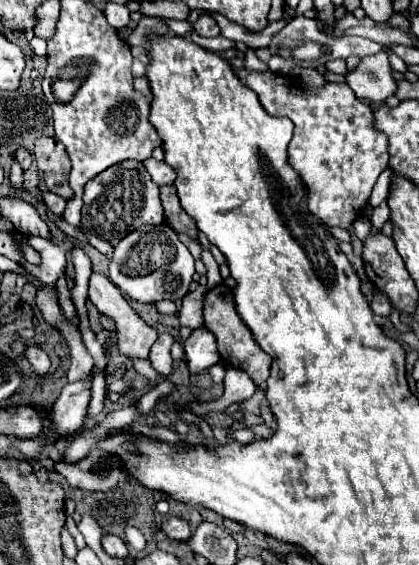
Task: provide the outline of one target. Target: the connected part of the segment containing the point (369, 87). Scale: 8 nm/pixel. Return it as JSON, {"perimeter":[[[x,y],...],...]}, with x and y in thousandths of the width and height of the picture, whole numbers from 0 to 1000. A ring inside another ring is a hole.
{"perimeter":[[[916,88],[864,103],[854,120],[826,131],[826,145],[854,173],[878,173],[888,181],[916,181],[945,159],[945,142],[931,131],[926,99]]]}

